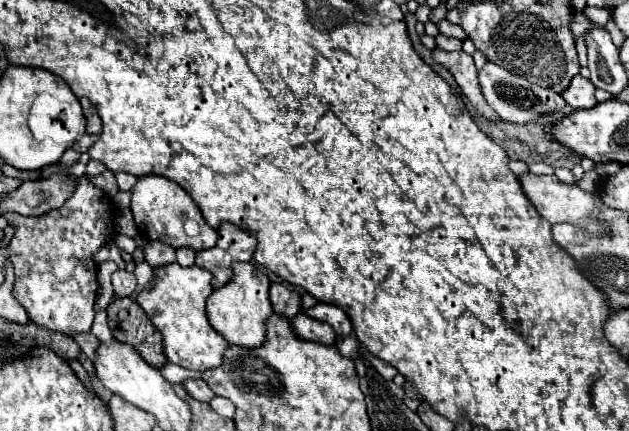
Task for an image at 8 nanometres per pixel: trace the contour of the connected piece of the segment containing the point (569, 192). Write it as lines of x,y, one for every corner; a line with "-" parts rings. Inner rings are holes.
524,173
518,179
522,183
524,193
532,201
532,205
536,207
536,211
546,221
550,221
552,225
556,225
556,223
570,223
570,225
582,227
588,235
608,235
606,223
602,219
598,219
600,207
602,207
602,197
598,193
582,191
578,185
566,185
566,183
558,181
556,175
540,175
540,177
536,177
532,173

